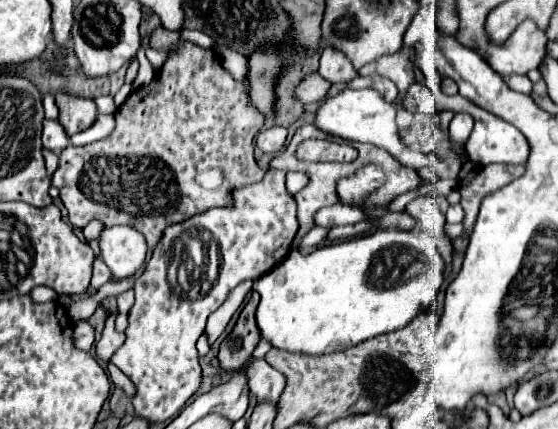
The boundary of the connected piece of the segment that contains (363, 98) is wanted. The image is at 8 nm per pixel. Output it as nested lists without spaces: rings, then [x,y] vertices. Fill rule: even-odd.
[[[343,90],[337,96],[325,98],[315,114],[315,126],[327,134],[339,136],[343,140],[355,140],[355,142],[371,142],[375,146],[385,148],[389,154],[393,154],[401,164],[407,164],[413,170],[421,170],[425,166],[431,166],[435,160],[435,154],[417,152],[411,146],[407,146],[401,136],[395,122],[397,106],[385,102],[379,92],[375,90]]]

